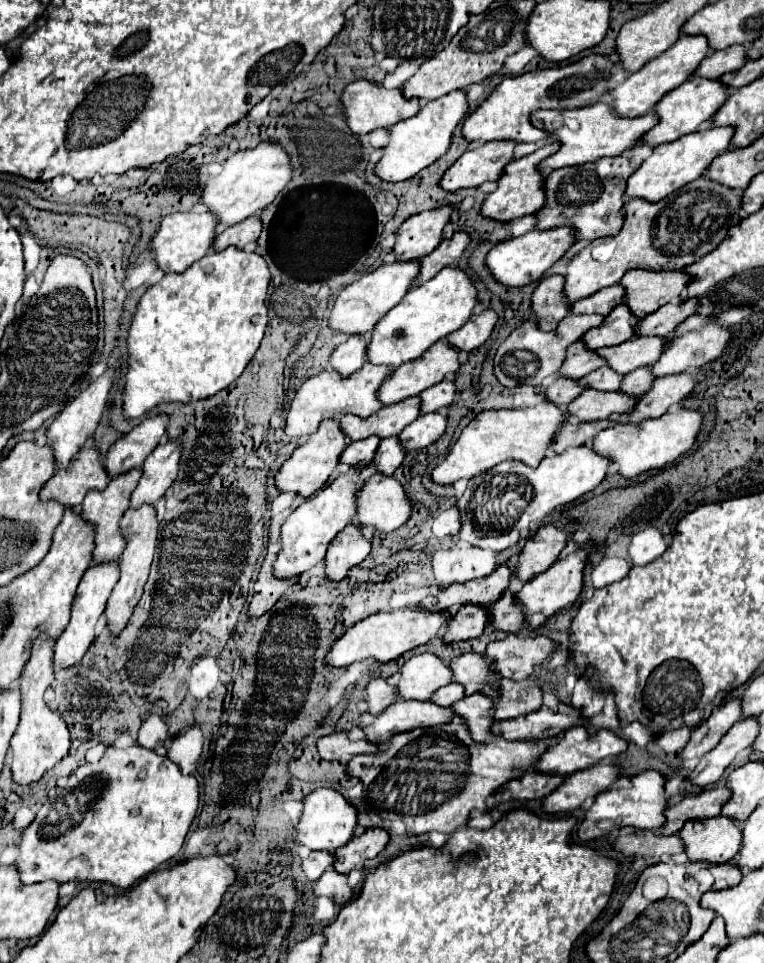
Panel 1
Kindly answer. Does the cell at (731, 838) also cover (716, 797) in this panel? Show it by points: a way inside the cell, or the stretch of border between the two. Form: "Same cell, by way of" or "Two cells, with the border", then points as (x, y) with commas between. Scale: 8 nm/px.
Two cells, with the border (678, 833), (679, 830), (681, 830), (681, 828), (685, 825), (685, 822), (691, 820), (704, 820), (714, 818), (715, 816), (720, 815)

